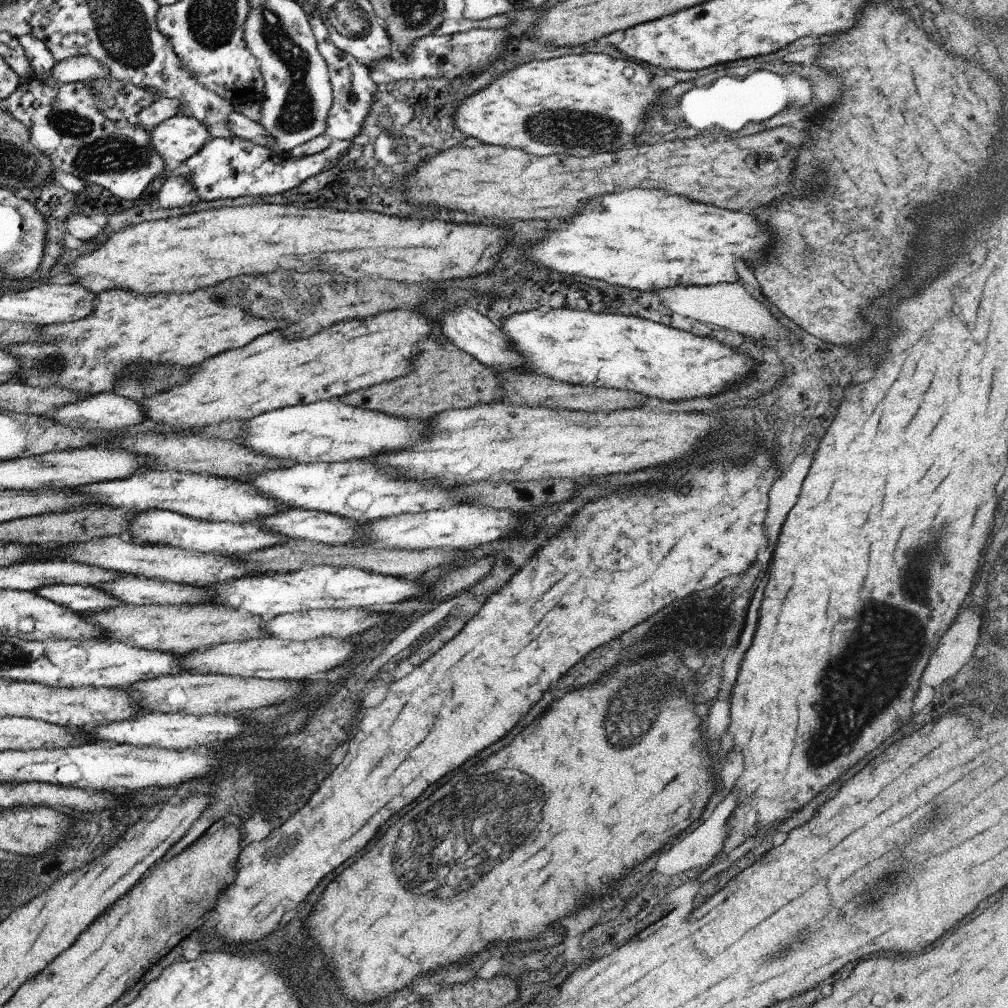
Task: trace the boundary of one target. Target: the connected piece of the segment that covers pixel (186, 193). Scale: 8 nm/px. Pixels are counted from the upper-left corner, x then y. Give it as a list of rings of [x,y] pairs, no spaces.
[[[186,174],[167,176],[158,195],[160,208],[183,208],[199,201],[194,186]]]

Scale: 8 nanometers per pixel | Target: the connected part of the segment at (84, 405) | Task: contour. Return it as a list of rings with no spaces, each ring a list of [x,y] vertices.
[[[113,392],[98,393],[84,400],[66,404],[50,412],[47,418],[56,424],[86,430],[123,429],[137,424],[148,424],[142,412],[141,402],[134,402]]]

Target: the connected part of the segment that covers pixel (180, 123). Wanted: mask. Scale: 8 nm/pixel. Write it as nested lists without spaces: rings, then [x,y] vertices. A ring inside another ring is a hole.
[[[181,113],[151,128],[150,134],[150,142],[164,162],[184,162],[212,138],[204,122]]]

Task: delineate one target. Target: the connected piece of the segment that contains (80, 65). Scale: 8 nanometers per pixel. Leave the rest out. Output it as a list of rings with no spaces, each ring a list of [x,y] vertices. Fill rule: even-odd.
[[[76,56],[57,62],[52,68],[52,80],[75,83],[87,80],[106,80],[107,69],[89,56]]]

